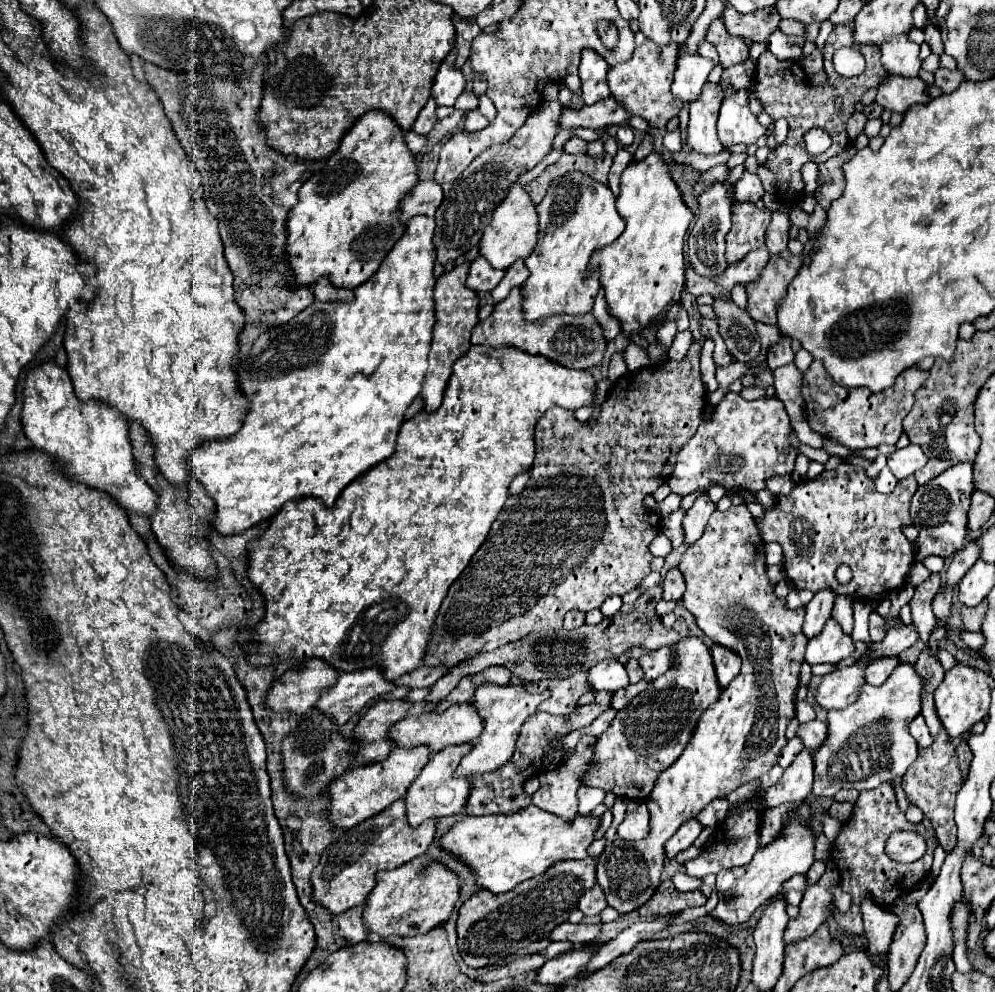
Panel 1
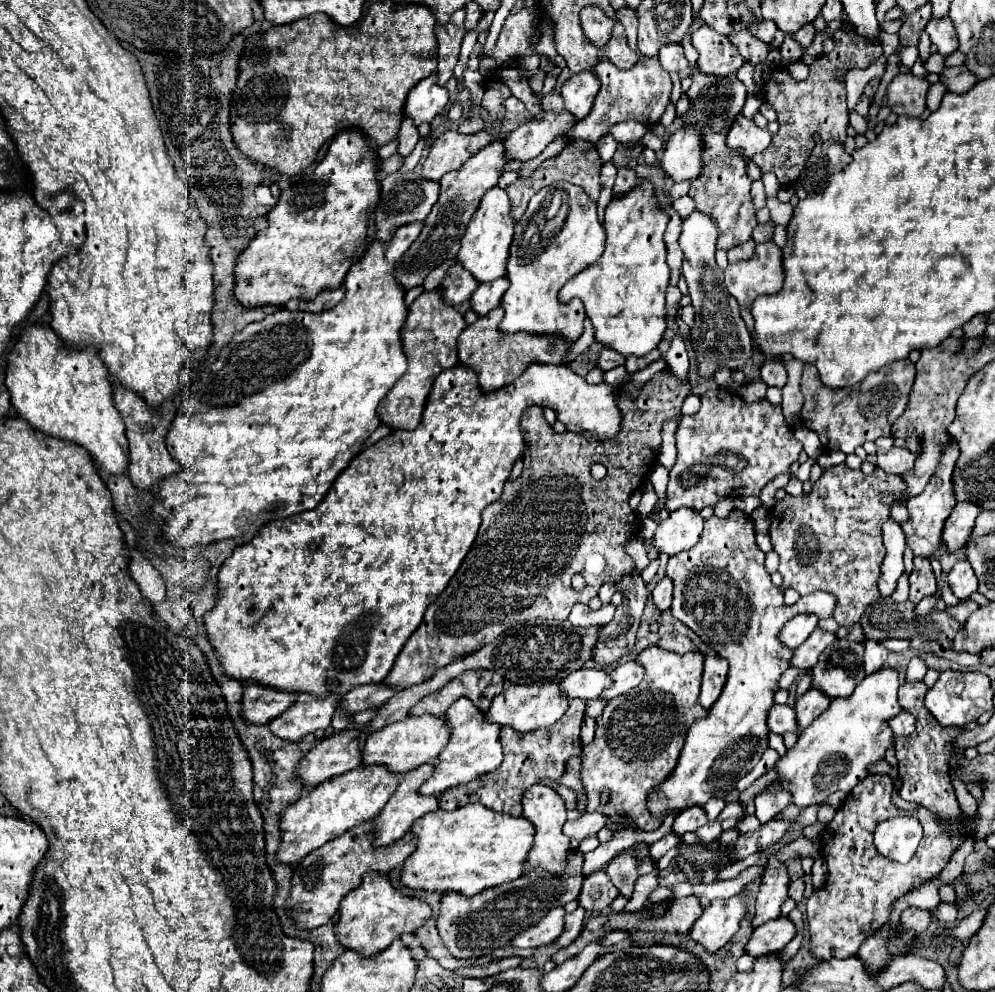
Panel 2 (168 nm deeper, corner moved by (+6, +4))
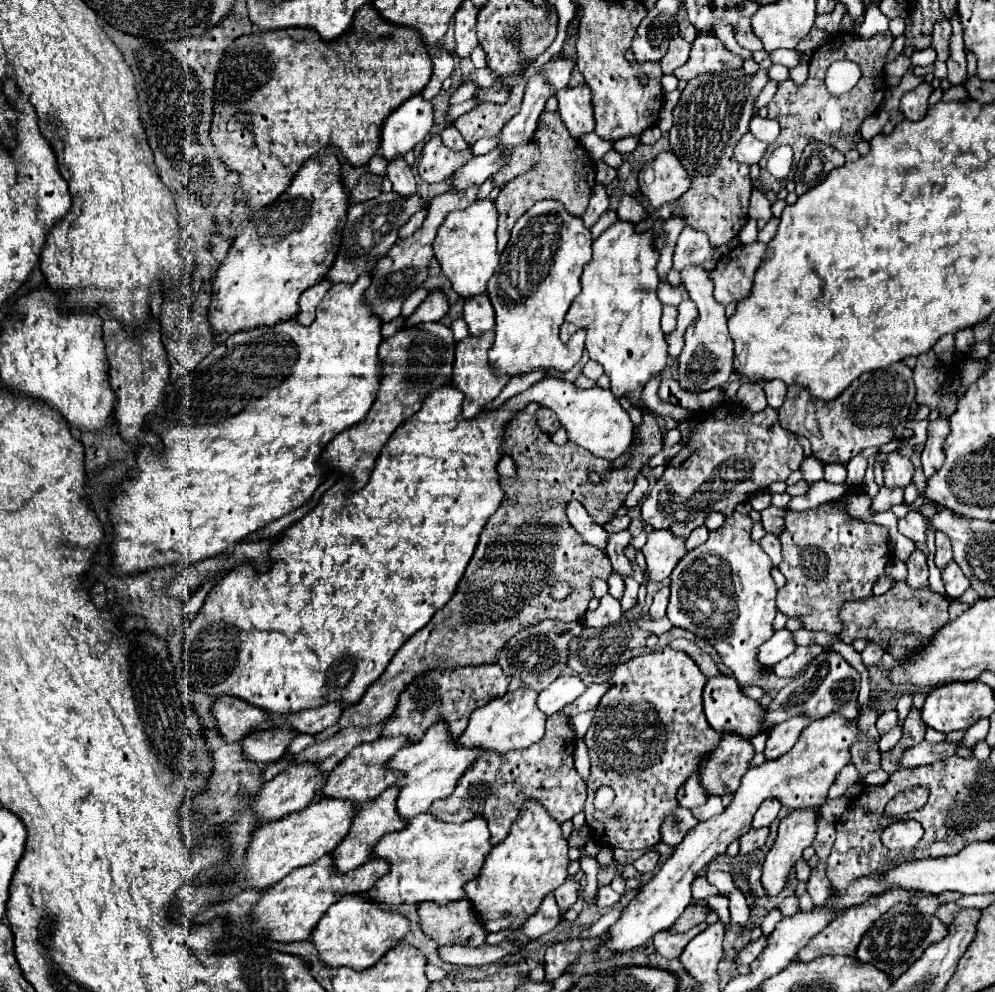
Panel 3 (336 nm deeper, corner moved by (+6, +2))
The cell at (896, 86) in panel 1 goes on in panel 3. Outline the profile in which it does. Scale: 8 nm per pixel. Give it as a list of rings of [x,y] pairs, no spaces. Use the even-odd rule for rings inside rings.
[[[922,82],[918,88],[914,88],[912,92],[904,94],[902,102],[900,102],[900,110],[904,112],[904,116],[912,122],[918,122],[926,116],[926,108],[928,108],[928,99],[932,94],[932,86]]]

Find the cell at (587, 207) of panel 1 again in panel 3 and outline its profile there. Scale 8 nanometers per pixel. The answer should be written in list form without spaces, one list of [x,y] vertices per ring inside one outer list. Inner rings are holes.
[[[556,200],[536,202],[536,206],[522,214],[522,218],[516,222],[510,242],[500,256],[500,266],[490,278],[486,290],[496,312],[496,338],[490,350],[490,364],[498,376],[522,376],[536,370],[568,372],[574,364],[578,364],[584,352],[584,330],[576,332],[568,344],[560,342],[558,330],[572,300],[580,292],[580,270],[588,264],[588,258],[592,256],[590,244],[590,230],[584,228],[580,218],[572,218]]]

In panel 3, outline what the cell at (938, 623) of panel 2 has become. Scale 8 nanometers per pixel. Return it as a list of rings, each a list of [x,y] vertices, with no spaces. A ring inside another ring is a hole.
[[[894,582],[894,586],[882,596],[870,596],[858,602],[844,602],[840,608],[840,640],[852,644],[858,638],[870,638],[880,642],[880,646],[892,654],[896,660],[902,660],[910,650],[924,646],[934,636],[934,620],[948,620],[946,596],[926,588],[910,588],[906,582]]]

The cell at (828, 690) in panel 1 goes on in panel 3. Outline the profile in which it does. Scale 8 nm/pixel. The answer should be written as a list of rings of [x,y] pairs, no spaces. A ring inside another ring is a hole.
[[[790,718],[788,722],[772,728],[768,732],[768,740],[766,740],[766,748],[764,748],[764,756],[766,760],[776,760],[782,754],[786,754],[794,742],[798,740],[800,732],[808,726],[808,718]]]

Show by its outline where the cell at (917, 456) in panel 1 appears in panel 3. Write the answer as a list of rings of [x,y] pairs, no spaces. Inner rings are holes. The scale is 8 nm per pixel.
[[[890,452],[884,462],[884,486],[886,488],[906,488],[914,478],[914,466],[908,458],[898,452]]]

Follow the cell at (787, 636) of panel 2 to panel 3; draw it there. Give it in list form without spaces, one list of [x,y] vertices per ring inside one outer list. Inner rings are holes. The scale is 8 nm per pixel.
[[[782,628],[782,630],[774,632],[772,638],[760,646],[756,660],[764,668],[774,668],[782,658],[786,658],[788,654],[792,654],[794,648],[796,648],[796,644],[792,640],[792,632],[788,632],[786,628]]]

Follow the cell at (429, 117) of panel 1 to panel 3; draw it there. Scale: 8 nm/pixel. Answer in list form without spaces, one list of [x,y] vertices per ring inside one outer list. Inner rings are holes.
[[[396,158],[396,162],[388,164],[388,178],[392,182],[392,190],[400,196],[412,196],[416,192],[416,180],[414,174],[410,170],[410,166],[406,166],[404,158]]]

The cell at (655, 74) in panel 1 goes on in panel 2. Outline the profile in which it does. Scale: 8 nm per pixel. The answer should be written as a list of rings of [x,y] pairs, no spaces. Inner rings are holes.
[[[640,56],[638,62],[626,72],[620,68],[612,68],[612,64],[608,60],[600,60],[594,66],[594,72],[596,72],[598,80],[602,82],[602,88],[594,100],[590,114],[568,132],[568,136],[572,140],[598,142],[602,136],[608,134],[608,128],[612,124],[624,122],[624,120],[634,120],[634,122],[640,122],[646,126],[660,122],[660,118],[670,102],[672,80],[670,80],[668,72],[662,70],[658,56]]]

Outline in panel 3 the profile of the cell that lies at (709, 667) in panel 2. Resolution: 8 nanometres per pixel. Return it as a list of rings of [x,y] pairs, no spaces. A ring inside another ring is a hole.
[[[720,674],[720,676],[708,678],[706,682],[704,714],[708,718],[708,724],[720,734],[742,734],[744,738],[752,738],[760,734],[760,718],[764,718],[764,708],[756,700],[744,696],[734,678]]]

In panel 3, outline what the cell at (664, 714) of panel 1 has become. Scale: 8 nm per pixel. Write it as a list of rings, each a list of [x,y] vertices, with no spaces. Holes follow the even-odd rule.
[[[664,646],[662,650],[636,656],[620,664],[610,678],[610,690],[602,696],[592,726],[584,734],[584,744],[590,754],[590,776],[586,780],[586,822],[592,828],[592,838],[610,848],[624,850],[648,850],[660,842],[660,822],[664,814],[676,810],[676,790],[688,780],[688,774],[696,770],[700,758],[716,750],[720,734],[708,726],[702,710],[702,690],[706,676],[694,664],[694,660],[680,650]],[[600,786],[614,790],[614,800],[608,810],[594,808],[594,794]]]

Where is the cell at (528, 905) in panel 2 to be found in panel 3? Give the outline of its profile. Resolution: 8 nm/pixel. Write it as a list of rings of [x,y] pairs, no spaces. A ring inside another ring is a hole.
[[[434,902],[418,904],[418,918],[422,932],[440,942],[460,942],[462,946],[482,946],[486,930],[472,918],[468,902],[448,902],[444,906]]]

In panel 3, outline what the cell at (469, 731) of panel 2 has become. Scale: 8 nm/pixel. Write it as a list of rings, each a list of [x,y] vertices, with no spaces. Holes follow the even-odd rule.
[[[442,722],[432,726],[418,744],[408,744],[398,750],[388,760],[386,768],[404,776],[396,782],[400,788],[396,798],[396,812],[400,814],[400,818],[410,820],[416,814],[426,812],[434,800],[448,798],[448,794],[452,794],[452,790],[456,788],[460,774],[464,774],[464,768],[468,768],[478,756],[480,754],[476,754],[476,750],[456,750],[454,738],[448,738],[448,730]]]

